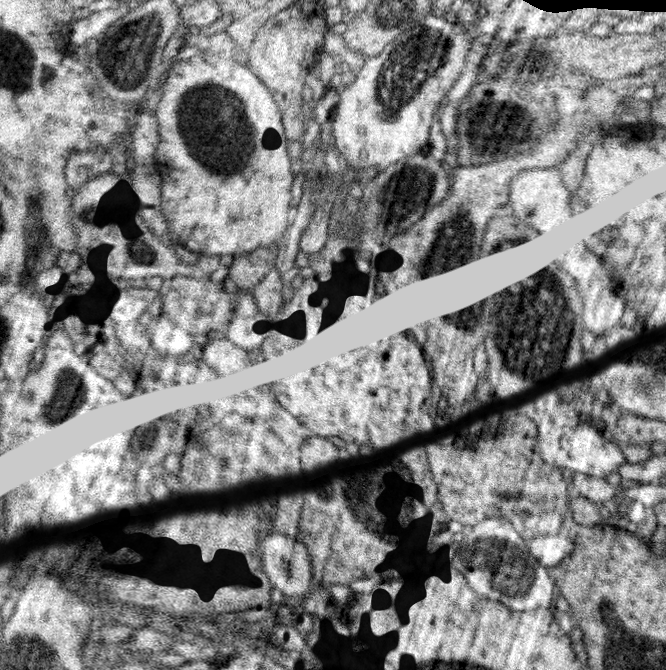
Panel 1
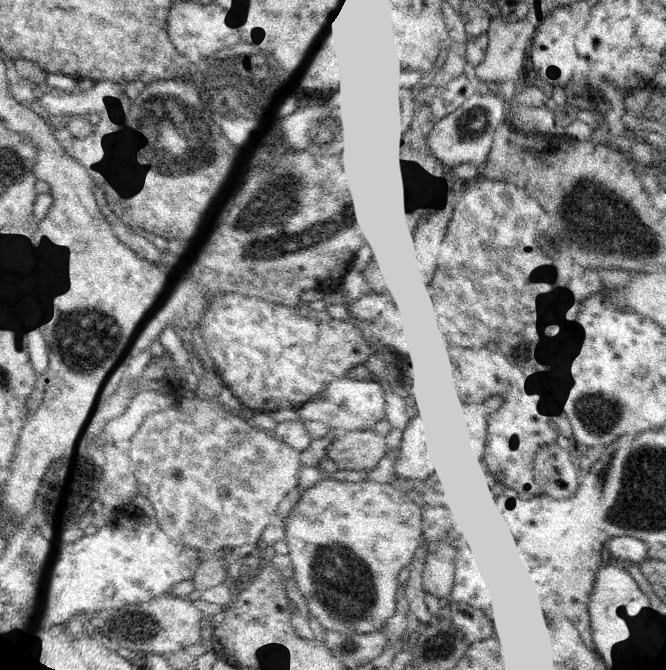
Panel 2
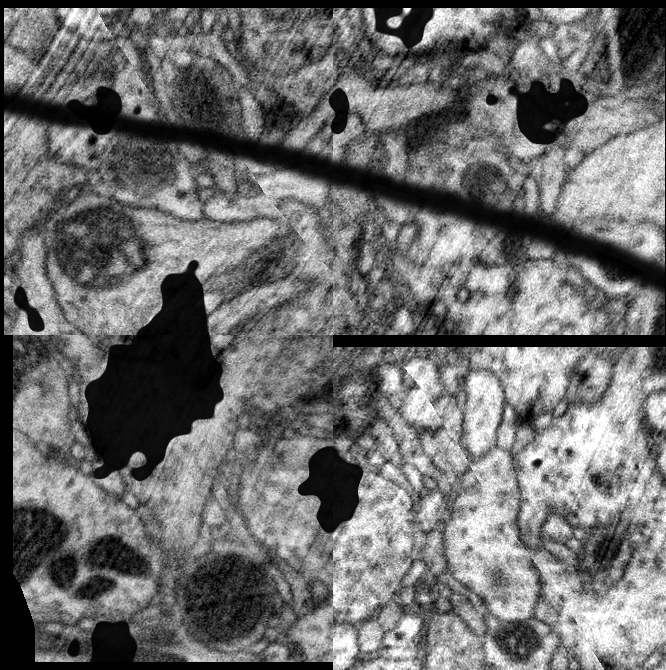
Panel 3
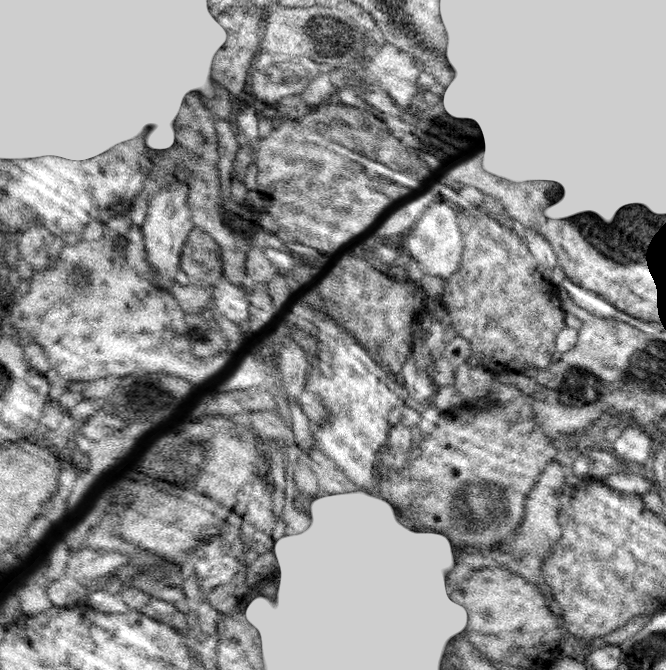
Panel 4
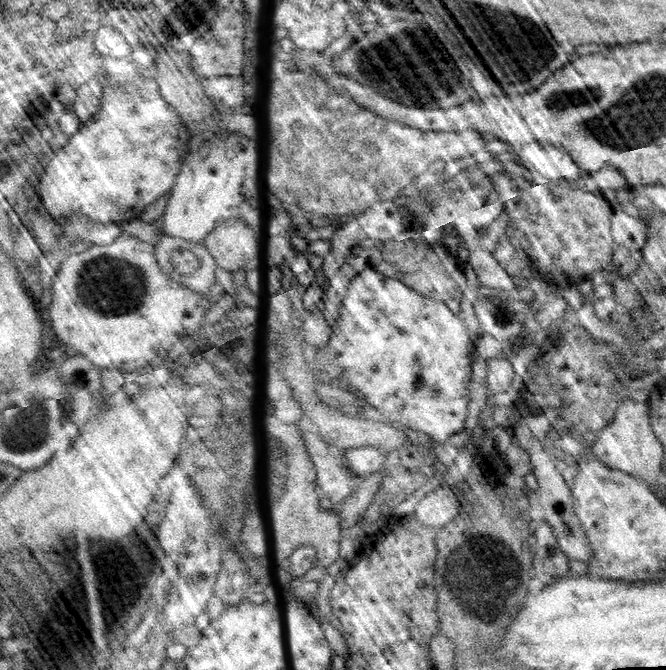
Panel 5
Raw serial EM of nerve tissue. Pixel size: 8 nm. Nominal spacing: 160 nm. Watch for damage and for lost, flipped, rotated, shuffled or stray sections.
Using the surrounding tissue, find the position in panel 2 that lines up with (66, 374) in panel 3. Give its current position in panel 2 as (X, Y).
(45, 212)

